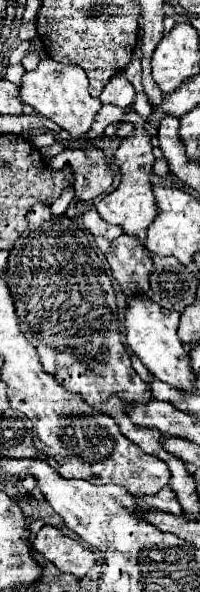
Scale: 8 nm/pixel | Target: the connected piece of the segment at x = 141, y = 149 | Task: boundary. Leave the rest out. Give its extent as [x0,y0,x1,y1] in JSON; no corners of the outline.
[96,110,159,240]

